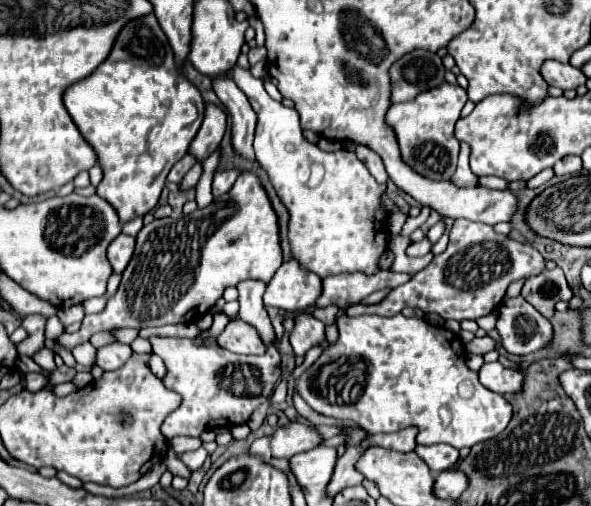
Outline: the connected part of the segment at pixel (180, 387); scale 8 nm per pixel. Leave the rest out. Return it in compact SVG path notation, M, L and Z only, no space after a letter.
M149 338L153 354L161 356L167 366L163 384L183 396L181 406L171 412L161 434L169 442L175 436L193 436L193 432L211 430L217 426L229 428L245 424L251 412L269 400L275 382L281 378L277 368L281 356L275 346L267 348L261 356L239 356L223 350L215 340L189 340L189 338Z

